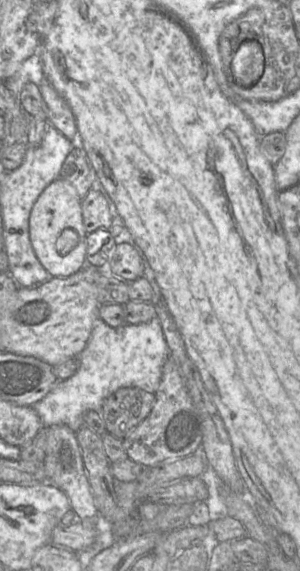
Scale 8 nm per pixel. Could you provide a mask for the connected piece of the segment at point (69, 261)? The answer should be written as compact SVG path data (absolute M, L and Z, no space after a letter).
M57 178L35 201L29 218L29 236L33 250L52 277L68 277L87 267L87 231L83 224L81 199L67 181Z

